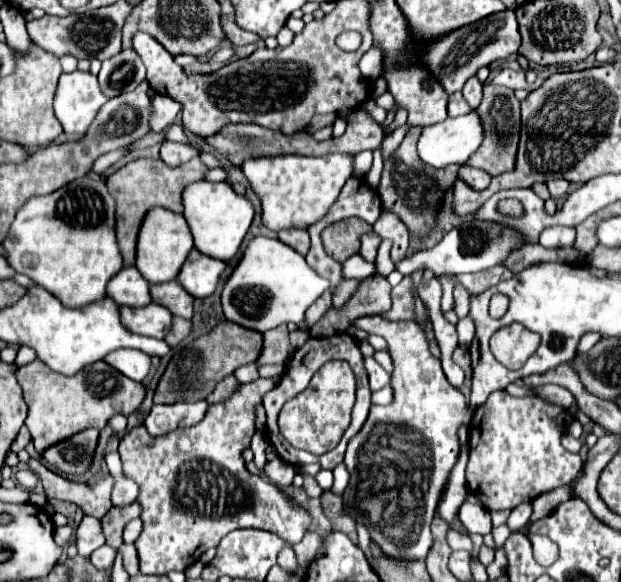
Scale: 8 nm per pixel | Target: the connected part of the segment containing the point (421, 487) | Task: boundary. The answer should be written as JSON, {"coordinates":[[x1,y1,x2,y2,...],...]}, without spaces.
{"coordinates":[[363,316,355,322,357,328,367,330,371,334,383,336,389,344,389,354,393,358,393,374,391,374,391,388,393,400,387,406,373,406,363,430,355,438,351,438,347,452,345,452,345,466,351,474,351,482,343,494,345,512,355,520,367,526,371,540,381,546,381,550,399,560,415,560,425,558,431,550,433,536,431,536,431,520,441,498,441,490,449,480,449,474,457,462,459,454,459,438,457,430,461,424,471,422,473,410,467,408,465,396,453,388,443,370,441,362,429,354,427,338,421,326,415,320,405,322,389,322,381,316]]}

